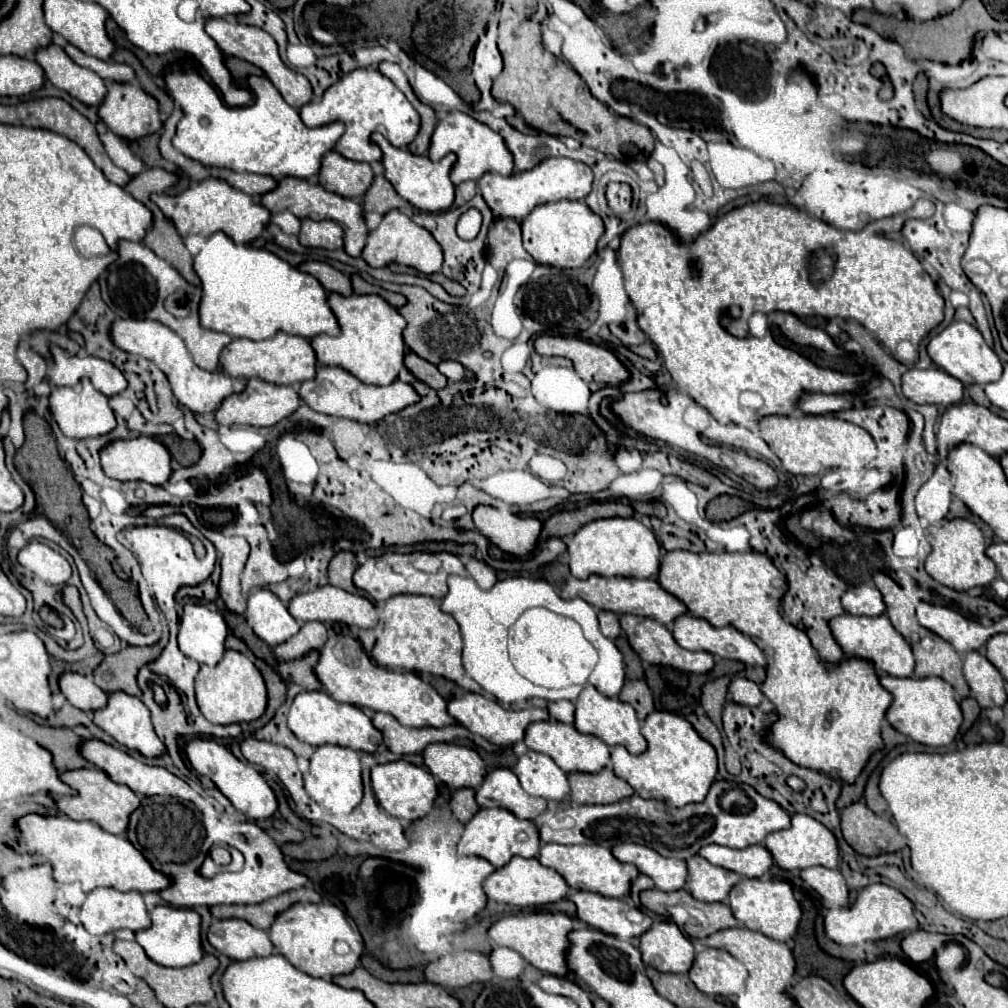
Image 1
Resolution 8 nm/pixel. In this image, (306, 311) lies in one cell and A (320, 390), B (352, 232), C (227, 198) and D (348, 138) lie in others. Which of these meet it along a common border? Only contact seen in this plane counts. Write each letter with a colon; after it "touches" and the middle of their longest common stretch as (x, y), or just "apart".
A: apart
B: apart
C: touches (229, 236)
D: apart

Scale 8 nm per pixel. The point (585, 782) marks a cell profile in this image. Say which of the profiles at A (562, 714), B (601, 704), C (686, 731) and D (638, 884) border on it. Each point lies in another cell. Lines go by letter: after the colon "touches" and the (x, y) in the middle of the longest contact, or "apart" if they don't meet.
A: apart
B: apart
C: touches (623, 779)
D: apart

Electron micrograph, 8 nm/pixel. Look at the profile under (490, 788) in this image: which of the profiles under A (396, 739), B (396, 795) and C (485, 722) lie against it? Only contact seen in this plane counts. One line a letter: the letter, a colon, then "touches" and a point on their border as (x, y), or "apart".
A: apart
B: apart
C: apart

